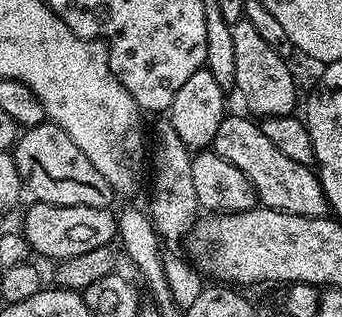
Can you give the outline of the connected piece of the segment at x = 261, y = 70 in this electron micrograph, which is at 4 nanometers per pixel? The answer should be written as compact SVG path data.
M240 19L232 25L231 39L235 45L235 78L236 91L241 91L248 111L254 117L294 115L293 107L297 104L297 84L293 81L293 72L289 69L290 61L281 56L255 31L255 26L247 19Z

